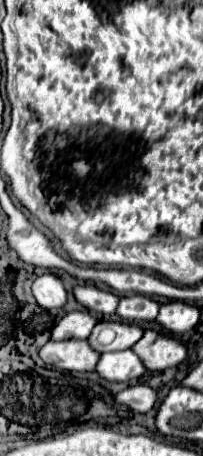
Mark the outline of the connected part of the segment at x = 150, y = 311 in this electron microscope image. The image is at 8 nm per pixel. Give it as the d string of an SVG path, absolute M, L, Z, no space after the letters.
M124 295L116 309L116 315L122 321L154 321L160 311L160 303L148 295Z

